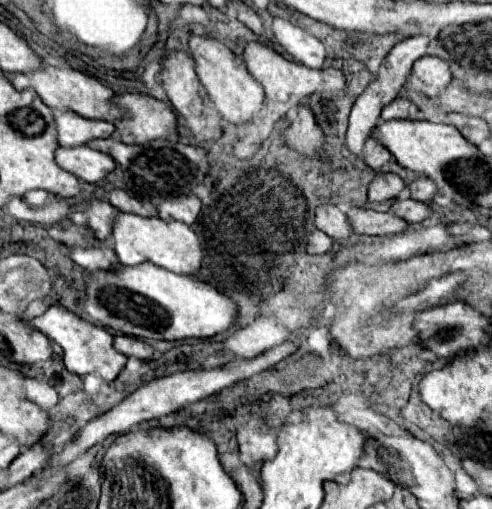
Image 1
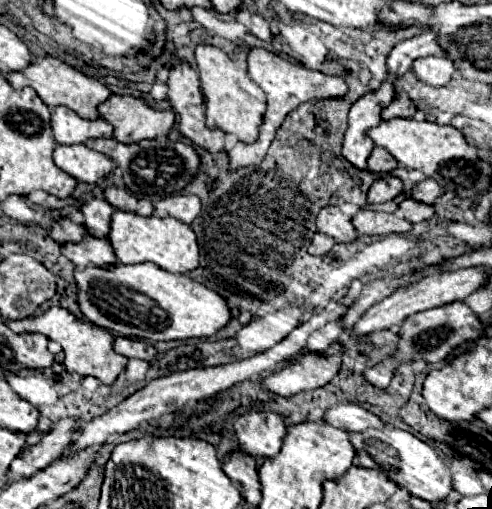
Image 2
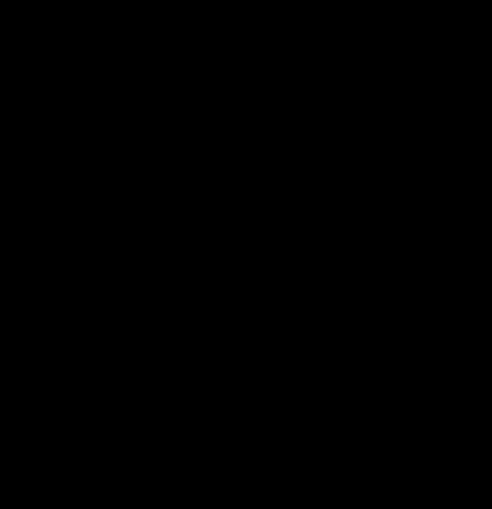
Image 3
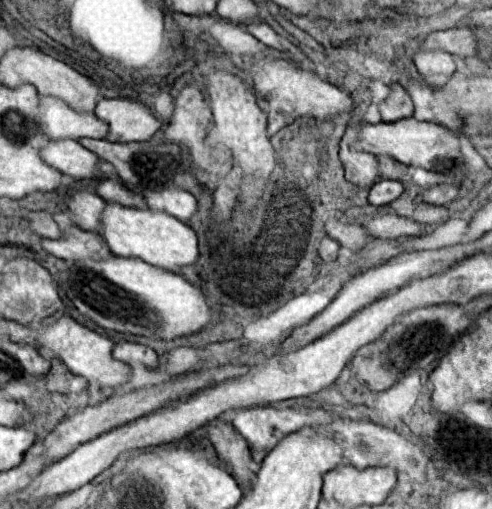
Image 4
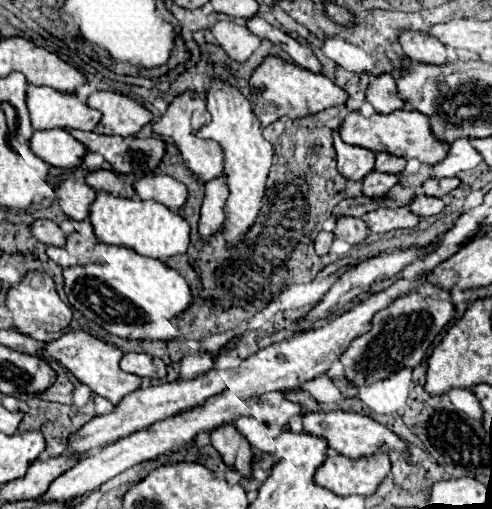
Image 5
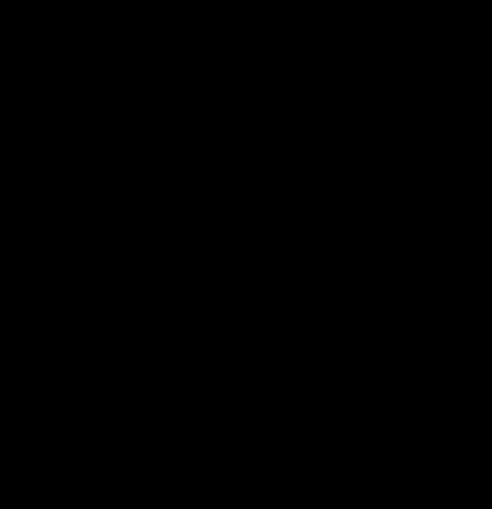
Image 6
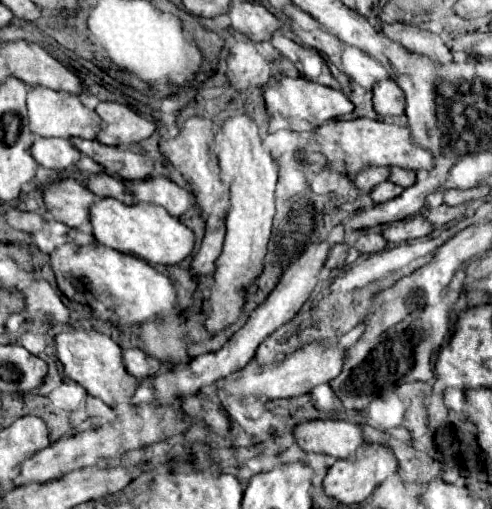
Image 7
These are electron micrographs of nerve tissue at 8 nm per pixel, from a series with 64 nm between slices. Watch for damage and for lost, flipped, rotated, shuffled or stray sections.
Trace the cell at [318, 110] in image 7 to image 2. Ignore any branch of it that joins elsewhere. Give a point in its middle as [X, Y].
[287, 86]

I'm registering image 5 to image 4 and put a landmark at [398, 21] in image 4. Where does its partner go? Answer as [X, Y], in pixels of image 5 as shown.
[391, 13]

